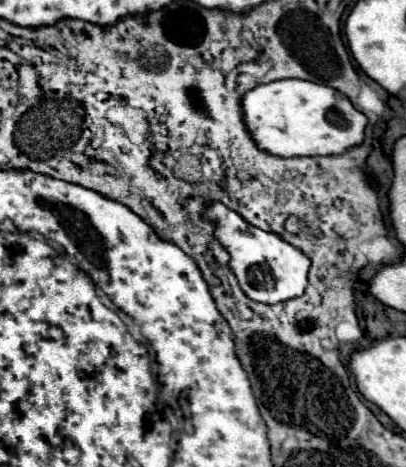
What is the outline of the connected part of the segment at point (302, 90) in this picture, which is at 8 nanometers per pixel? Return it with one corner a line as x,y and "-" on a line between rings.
274,80
244,92
240,100
244,126
256,146
272,156
342,154
362,144
366,116
338,90
306,80

